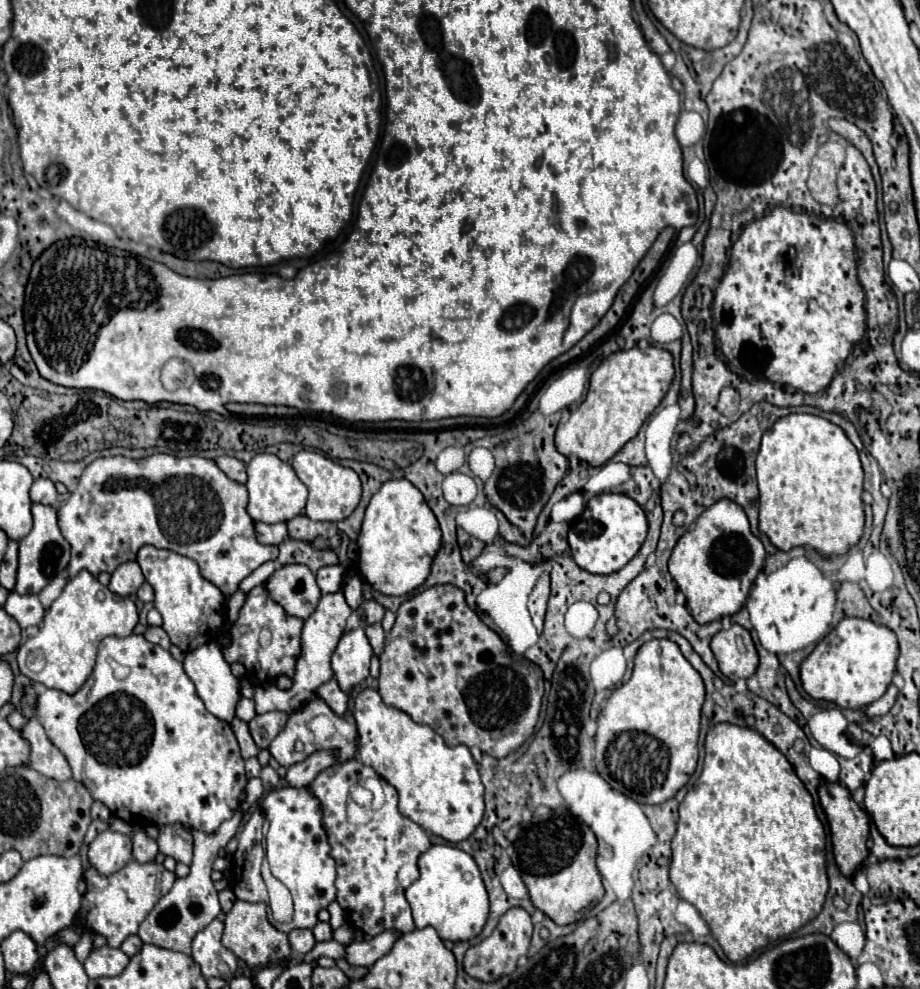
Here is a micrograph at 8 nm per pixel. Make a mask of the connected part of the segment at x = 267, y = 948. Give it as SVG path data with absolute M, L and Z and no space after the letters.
M236 900L234 908L226 914L224 920L226 928L224 928L224 936L222 936L222 944L232 950L238 958L242 958L248 966L268 966L268 964L276 964L280 960L286 960L290 956L290 944L288 944L288 936L286 932L276 930L268 918L266 918L266 904L264 902L244 902L244 900Z

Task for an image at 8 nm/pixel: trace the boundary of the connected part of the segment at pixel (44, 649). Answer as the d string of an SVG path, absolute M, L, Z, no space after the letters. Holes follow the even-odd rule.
M82 570L68 580L62 594L52 602L44 614L40 632L18 648L18 668L32 682L72 694L92 674L100 640L106 636L130 636L136 624L136 604L126 596L112 594L88 570ZM98 592L104 592L104 600L98 598Z

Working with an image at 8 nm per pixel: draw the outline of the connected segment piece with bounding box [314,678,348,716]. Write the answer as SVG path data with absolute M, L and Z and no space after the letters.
M330 678L328 682L324 682L316 692L314 692L316 698L322 698L332 710L334 714L342 716L346 712L346 704L348 704L348 696L340 690L338 682L334 678Z

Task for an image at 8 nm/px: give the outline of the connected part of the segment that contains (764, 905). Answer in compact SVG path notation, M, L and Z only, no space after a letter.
M716 724L706 734L704 770L680 804L678 830L672 838L670 882L682 900L696 906L728 960L742 962L768 942L790 936L818 916L828 892L824 848L826 832L816 816L814 800L786 756L756 730Z

